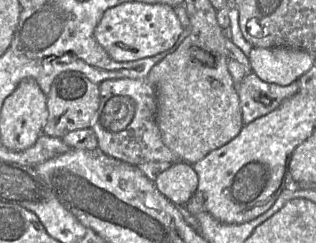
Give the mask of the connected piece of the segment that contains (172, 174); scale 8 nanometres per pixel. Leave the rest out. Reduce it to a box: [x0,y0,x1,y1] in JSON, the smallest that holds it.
[153,161,198,206]

